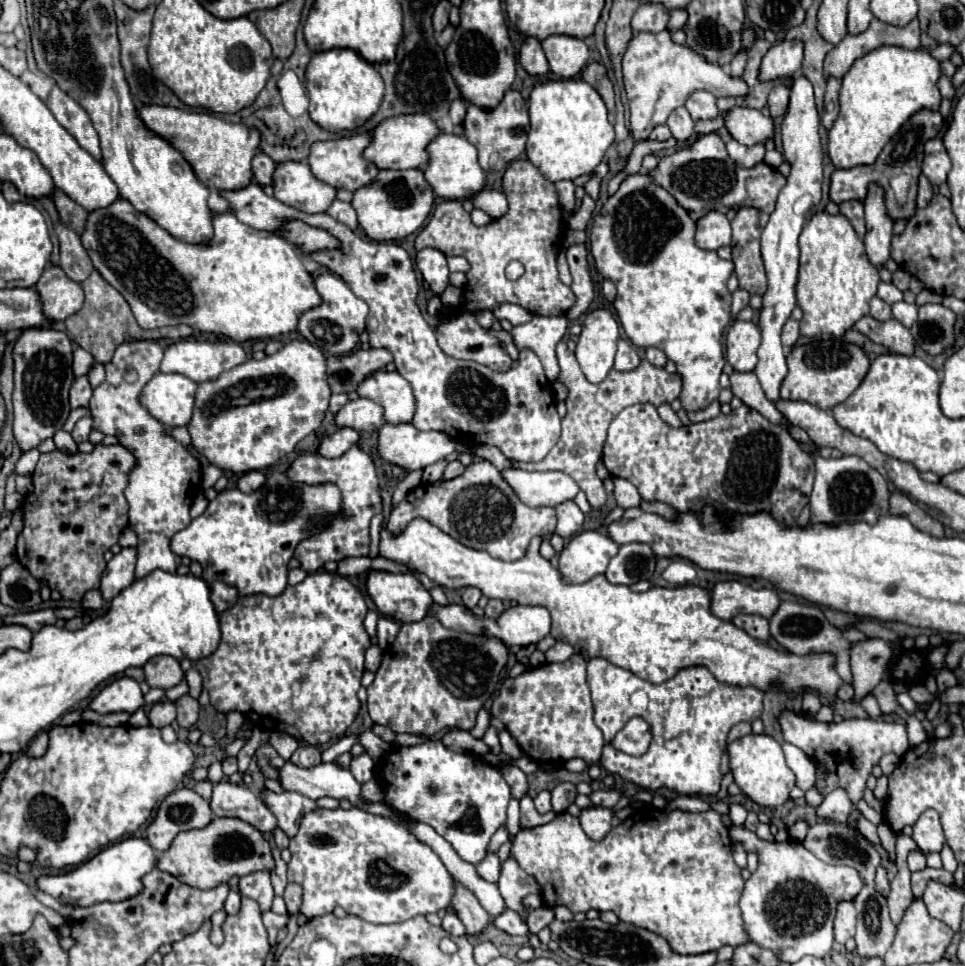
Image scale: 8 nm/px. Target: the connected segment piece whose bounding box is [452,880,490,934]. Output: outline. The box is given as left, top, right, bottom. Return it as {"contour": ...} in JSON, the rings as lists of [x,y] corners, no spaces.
{"contour":[[[454,880],[454,884],[456,884],[456,896],[452,896],[452,910],[464,922],[466,934],[482,932],[482,928],[490,924],[490,914],[480,906],[476,896],[468,892],[468,888],[464,888],[458,880]]]}

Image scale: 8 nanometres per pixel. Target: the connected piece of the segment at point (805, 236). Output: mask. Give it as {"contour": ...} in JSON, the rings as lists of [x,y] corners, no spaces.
{"contour":[[[816,212],[800,234],[800,274],[796,284],[796,300],[804,312],[804,318],[800,322],[800,334],[842,336],[862,316],[868,314],[868,302],[872,300],[872,296],[876,296],[878,284],[880,284],[880,274],[876,268],[872,268],[872,262],[866,256],[864,242],[860,240],[860,236],[856,236],[850,220],[842,214],[832,216],[828,212]]]}

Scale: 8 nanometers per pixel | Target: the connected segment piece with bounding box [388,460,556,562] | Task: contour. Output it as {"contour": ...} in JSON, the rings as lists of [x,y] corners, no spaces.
{"contour":[[[476,460],[472,462],[472,466],[466,468],[466,472],[458,478],[452,480],[444,480],[444,482],[434,482],[434,484],[426,484],[422,482],[420,486],[416,486],[414,490],[410,490],[406,494],[408,500],[402,500],[390,514],[388,518],[388,530],[392,532],[400,532],[412,518],[424,518],[430,524],[438,526],[442,532],[450,534],[452,538],[456,538],[460,544],[476,548],[476,550],[484,550],[494,558],[500,560],[518,560],[526,554],[528,544],[534,536],[546,536],[552,534],[556,528],[556,514],[550,508],[530,508],[526,504],[522,504],[518,500],[518,496],[514,494],[514,490],[502,480],[500,472],[486,460]]]}

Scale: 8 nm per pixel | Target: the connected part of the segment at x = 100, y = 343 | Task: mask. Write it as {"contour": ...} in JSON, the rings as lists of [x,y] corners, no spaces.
{"contour":[[[96,270],[88,276],[88,280],[82,282],[84,294],[86,294],[86,302],[84,306],[72,314],[70,318],[66,318],[66,330],[74,336],[74,340],[88,350],[96,362],[106,364],[108,360],[112,360],[114,350],[126,342],[126,340],[184,340],[192,334],[192,328],[186,324],[178,324],[178,326],[168,326],[168,328],[156,328],[156,330],[144,330],[136,324],[128,302],[122,298],[122,294],[112,288]]]}

